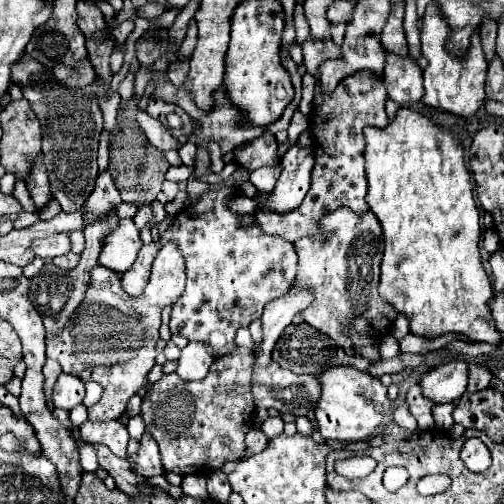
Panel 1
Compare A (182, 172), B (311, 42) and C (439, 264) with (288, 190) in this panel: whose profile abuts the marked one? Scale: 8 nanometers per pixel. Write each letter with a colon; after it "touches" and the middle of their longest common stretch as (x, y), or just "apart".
A: apart
B: touches (306, 192)
C: apart

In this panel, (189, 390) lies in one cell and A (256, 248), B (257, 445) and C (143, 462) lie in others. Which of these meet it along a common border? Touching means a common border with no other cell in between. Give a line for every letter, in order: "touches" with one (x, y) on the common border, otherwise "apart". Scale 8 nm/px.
A: touches (226, 355)
B: touches (245, 440)
C: touches (159, 449)

